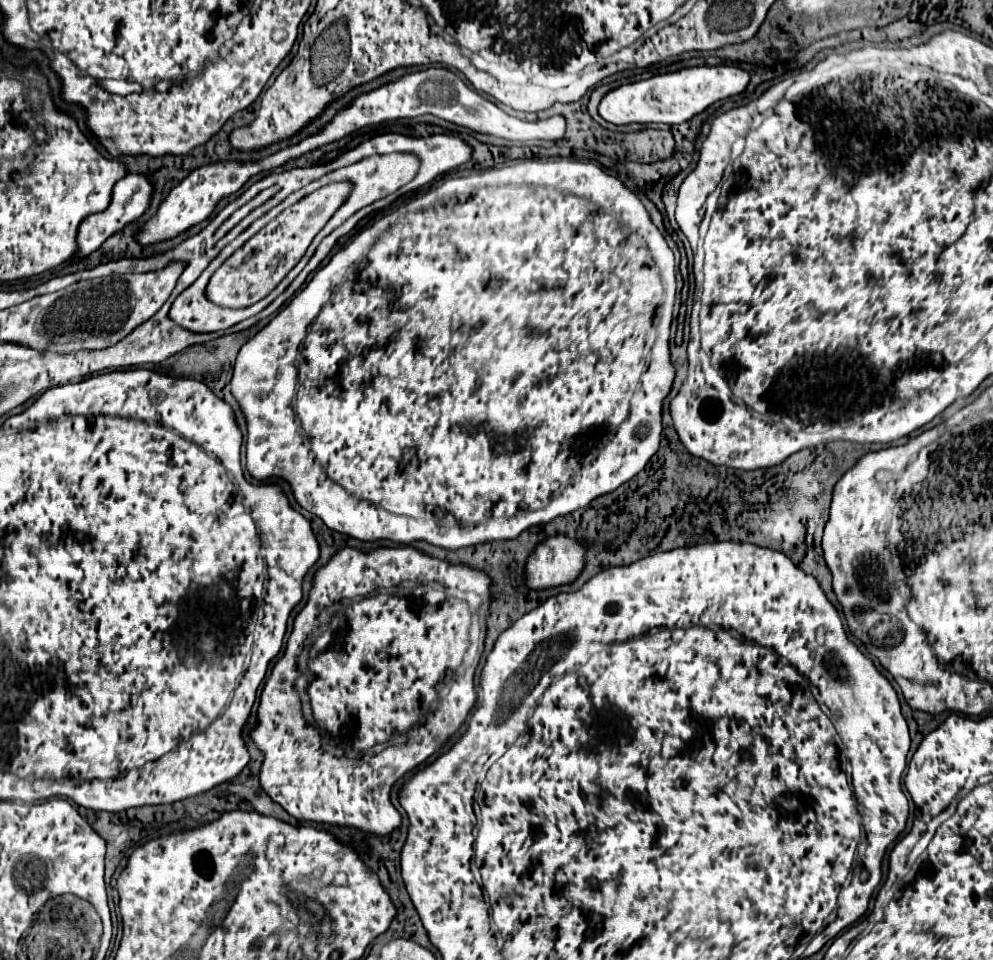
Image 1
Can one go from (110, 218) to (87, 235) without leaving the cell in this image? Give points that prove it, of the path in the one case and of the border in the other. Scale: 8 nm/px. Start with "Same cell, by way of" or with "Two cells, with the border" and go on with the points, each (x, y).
Same cell, by way of (93, 220), (86, 233)

